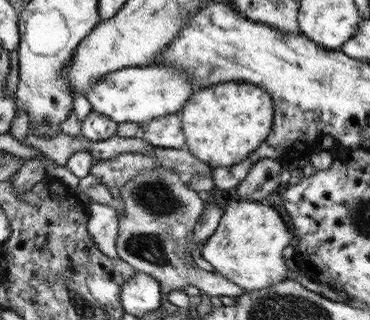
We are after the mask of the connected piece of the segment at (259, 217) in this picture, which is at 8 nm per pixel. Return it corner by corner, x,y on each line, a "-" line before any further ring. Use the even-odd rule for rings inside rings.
237,199
223,205
218,226
204,242
200,254
215,272
249,292
286,279
288,269
283,262
283,249
289,241
290,229
287,229
275,207

